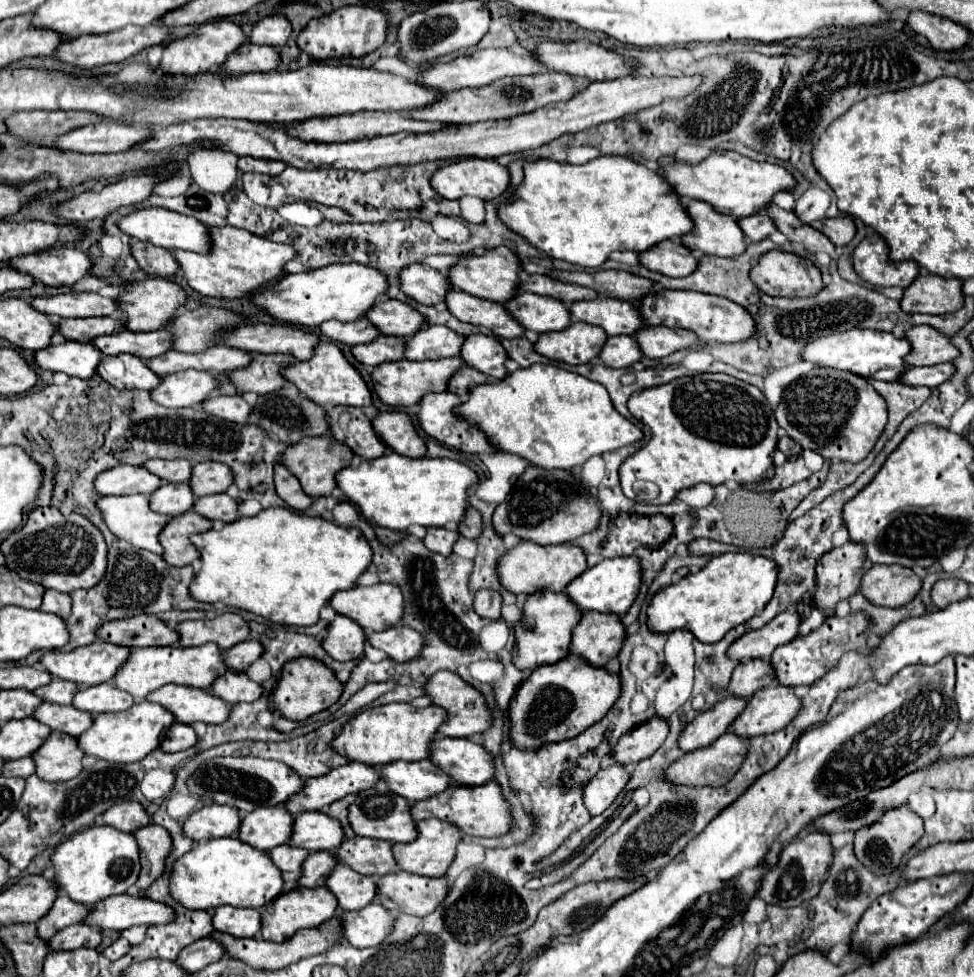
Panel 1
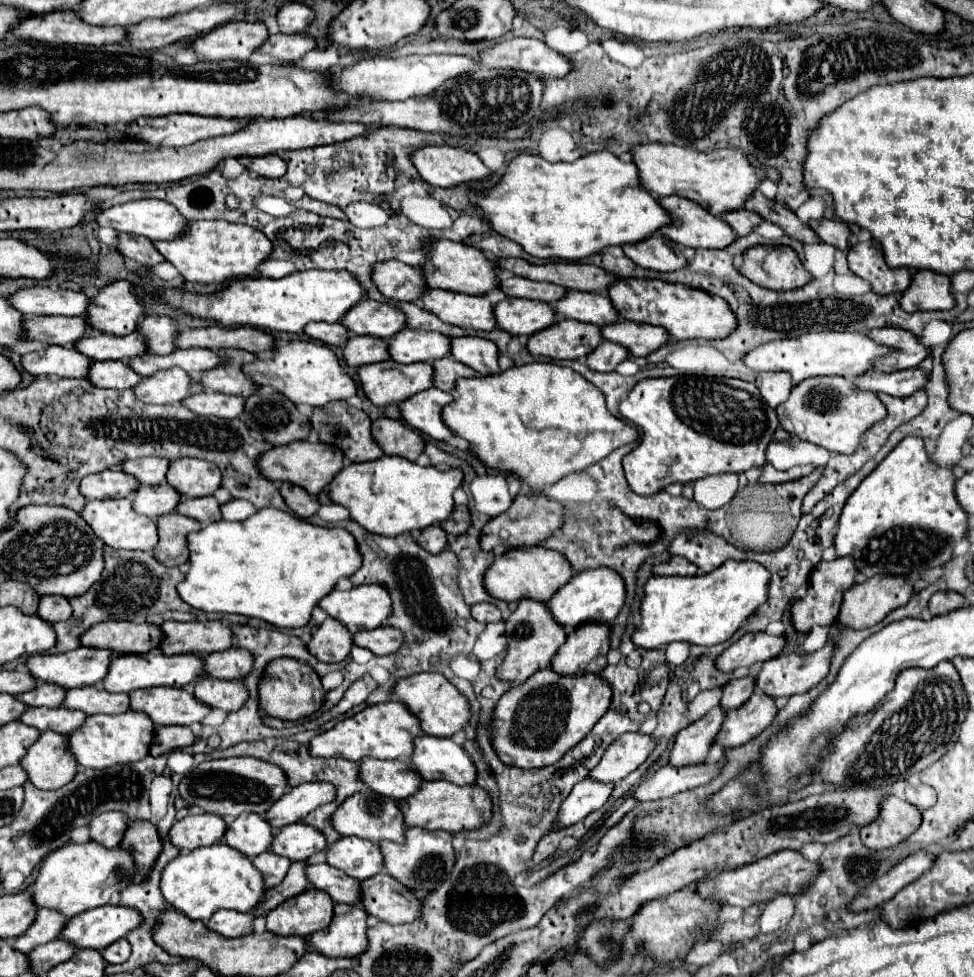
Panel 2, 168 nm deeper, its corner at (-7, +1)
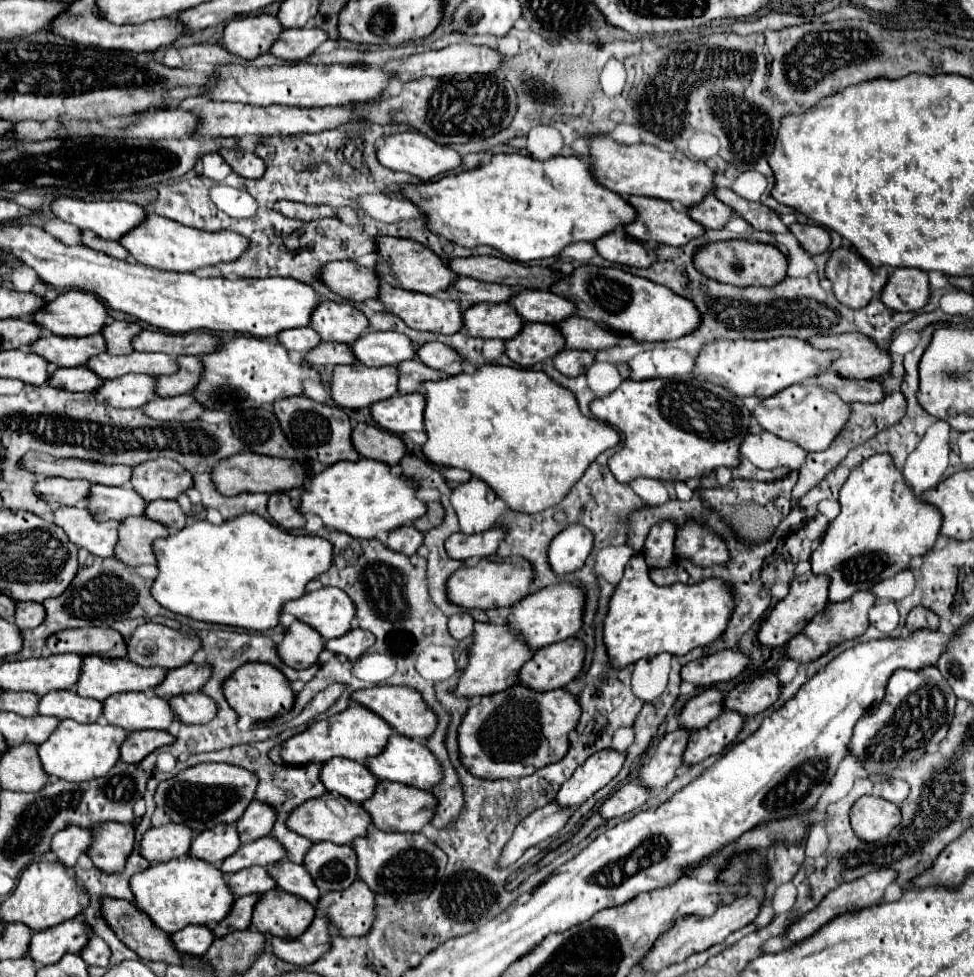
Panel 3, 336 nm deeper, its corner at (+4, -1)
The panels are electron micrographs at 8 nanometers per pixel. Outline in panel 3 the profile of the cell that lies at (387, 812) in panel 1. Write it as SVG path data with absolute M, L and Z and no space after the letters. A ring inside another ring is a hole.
M325 793L321 797L305 801L297 809L293 809L293 813L287 817L285 825L293 833L297 833L297 835L301 835L301 837L305 837L305 839L309 839L313 843L317 843L317 841L331 841L335 845L345 845L345 843L351 843L353 837L367 833L367 829L371 825L371 817L361 805L349 803L349 799L345 799L345 797L335 797L331 793ZM333 807L345 807L345 815L339 817L333 811Z

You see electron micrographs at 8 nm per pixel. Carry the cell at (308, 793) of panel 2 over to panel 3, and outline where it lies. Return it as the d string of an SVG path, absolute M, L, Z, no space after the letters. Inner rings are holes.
M251 801L245 813L235 821L235 827L241 843L267 837L273 829L273 809L269 809L269 805L261 805L259 801Z

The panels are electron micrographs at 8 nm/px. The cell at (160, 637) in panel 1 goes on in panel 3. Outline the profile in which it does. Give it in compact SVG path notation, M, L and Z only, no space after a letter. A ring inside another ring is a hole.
M85 627L85 629L65 629L53 633L45 641L53 655L77 653L77 655L99 655L99 657L125 657L127 645L123 637L109 627Z

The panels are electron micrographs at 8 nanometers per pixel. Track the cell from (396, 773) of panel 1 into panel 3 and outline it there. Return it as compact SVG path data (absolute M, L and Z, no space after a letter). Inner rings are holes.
M333 757L321 765L319 779L329 793L339 793L341 797L363 803L369 799L377 787L377 779L365 769L363 763Z

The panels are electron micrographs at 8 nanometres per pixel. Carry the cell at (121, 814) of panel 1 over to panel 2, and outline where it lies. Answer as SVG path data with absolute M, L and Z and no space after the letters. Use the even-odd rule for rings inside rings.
M108 811L90 821L90 839L104 845L116 847L120 845L124 831L128 829L128 817L122 811Z

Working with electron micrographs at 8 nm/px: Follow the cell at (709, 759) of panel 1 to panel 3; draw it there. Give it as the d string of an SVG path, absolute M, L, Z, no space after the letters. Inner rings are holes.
M627 783L599 807L599 815L605 821L611 821L613 817L621 817L641 807L649 797L651 797L651 791L645 789L641 783Z

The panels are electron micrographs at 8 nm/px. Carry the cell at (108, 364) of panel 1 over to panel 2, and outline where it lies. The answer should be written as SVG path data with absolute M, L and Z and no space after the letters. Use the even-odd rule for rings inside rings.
M94 361L88 379L96 387L108 389L132 389L144 377L138 375L126 361Z

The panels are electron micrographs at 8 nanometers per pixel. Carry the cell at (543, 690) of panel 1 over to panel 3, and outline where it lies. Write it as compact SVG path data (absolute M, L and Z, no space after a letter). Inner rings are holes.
M513 685L501 693L471 703L457 729L459 759L463 767L481 779L519 779L557 763L569 749L569 733L577 727L581 707L565 689L537 693Z

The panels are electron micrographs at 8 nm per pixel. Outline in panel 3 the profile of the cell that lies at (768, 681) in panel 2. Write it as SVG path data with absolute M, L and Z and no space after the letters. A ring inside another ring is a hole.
M767 673L751 683L739 683L727 691L723 699L723 711L735 711L743 717L755 717L771 707L779 697L777 675Z

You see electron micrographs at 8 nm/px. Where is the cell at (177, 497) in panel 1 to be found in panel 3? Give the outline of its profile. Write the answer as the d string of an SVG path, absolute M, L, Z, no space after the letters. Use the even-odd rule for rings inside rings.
M91 485L87 495L87 509L97 521L123 521L131 515L143 515L145 501L133 493L131 487Z

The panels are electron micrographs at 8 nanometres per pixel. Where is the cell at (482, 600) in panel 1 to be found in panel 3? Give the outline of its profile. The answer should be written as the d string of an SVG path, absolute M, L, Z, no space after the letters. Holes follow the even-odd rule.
M457 613L457 615L453 615L453 617L449 617L449 625L447 625L447 629L449 629L449 635L453 637L453 639L457 639L457 641L461 641L461 639L465 639L465 637L471 637L471 633L473 633L473 617L469 615L469 613Z

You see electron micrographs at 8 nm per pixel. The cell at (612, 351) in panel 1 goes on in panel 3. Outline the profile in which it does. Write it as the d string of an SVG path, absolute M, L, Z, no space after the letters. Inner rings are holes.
M563 349L561 353L557 353L557 357L553 357L553 365L559 373L567 375L567 377L577 377L581 373L585 373L587 367L591 367L591 363L595 361L593 353L585 353L585 351L571 351L571 349Z

